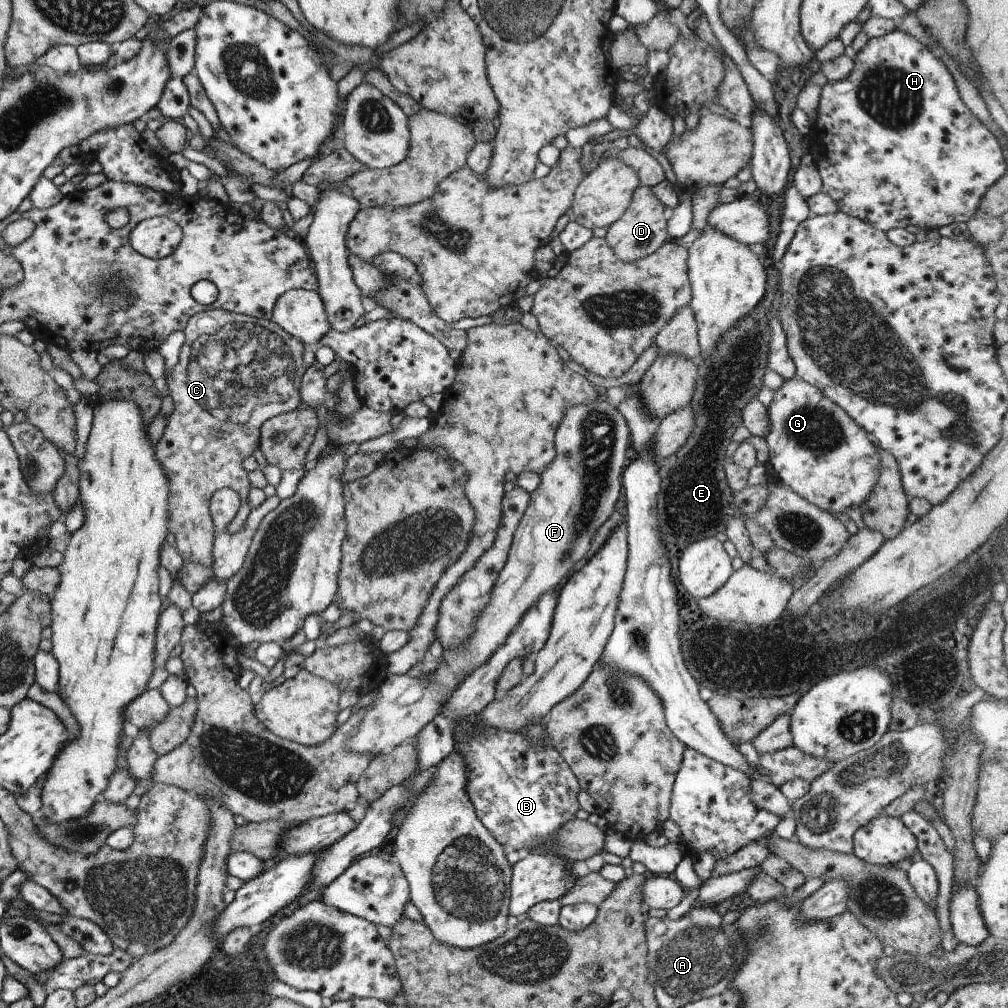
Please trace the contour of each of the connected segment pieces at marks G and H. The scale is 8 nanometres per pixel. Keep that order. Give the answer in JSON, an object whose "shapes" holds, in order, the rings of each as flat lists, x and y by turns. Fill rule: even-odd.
{"shapes":[[[797,376,783,381,774,392,766,410,769,418,769,434,764,440,769,450,769,466,777,474,783,486,804,498,809,504,840,518,843,518,847,508,859,507,861,502,865,502,879,474,876,443,866,431,857,426,852,418,849,418,829,398,823,396,815,386,811,386]],[[894,29,879,38,869,38,855,54,853,70,847,78,826,81,820,88,820,96,816,109,816,118,813,125,821,130,823,136,817,136,815,144,819,150,823,150,827,164,816,164,817,172,821,181,820,192,826,194,837,204,837,211,843,214,857,217,859,220,876,227,881,232,893,229,904,229,905,226,918,226,918,228,931,229,941,228,948,224,966,223,979,212,979,202,983,194,987,192,996,180,999,180,1006,172,1007,166,1000,144,997,139,971,114,971,111,963,104,957,86,943,62,934,53,929,52,916,38]]]}

